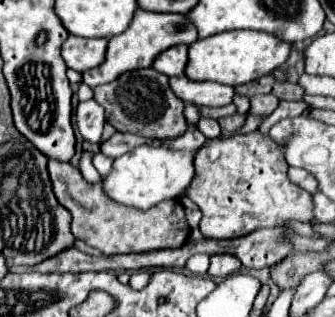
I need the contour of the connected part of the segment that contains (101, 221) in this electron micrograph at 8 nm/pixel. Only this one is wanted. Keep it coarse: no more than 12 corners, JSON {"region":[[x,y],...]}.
{"region":[[48,161],[72,235],[102,255],[176,249],[190,225],[178,199],[138,211],[102,181]]}

